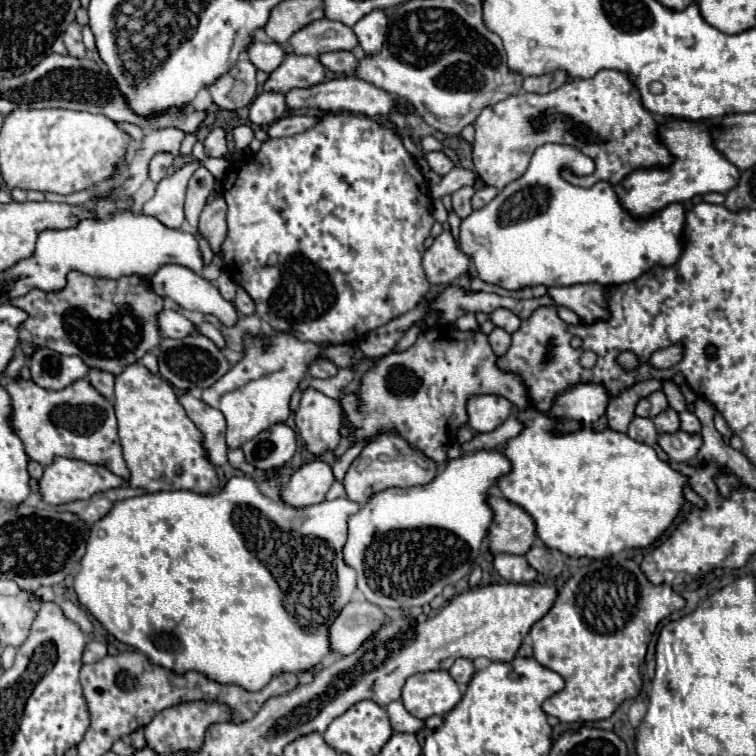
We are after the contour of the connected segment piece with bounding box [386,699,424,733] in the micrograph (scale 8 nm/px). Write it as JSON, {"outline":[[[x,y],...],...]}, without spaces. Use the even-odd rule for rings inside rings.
{"outline":[[[398,699],[398,701],[392,701],[388,707],[388,717],[390,717],[390,723],[392,723],[392,729],[396,733],[416,733],[418,729],[424,727],[424,721],[416,719],[414,715],[410,715],[404,707],[404,703]]]}

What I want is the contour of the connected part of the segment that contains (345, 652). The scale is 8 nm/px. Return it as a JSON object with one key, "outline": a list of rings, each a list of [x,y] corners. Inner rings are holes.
{"outline":[[[350,601],[328,627],[330,651],[336,657],[352,655],[386,621],[380,607],[368,601]]]}

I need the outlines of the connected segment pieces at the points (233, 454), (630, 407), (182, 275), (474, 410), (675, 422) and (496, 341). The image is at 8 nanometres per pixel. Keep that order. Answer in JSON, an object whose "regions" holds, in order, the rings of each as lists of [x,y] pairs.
{"regions":[[[[230,449],[230,453],[228,453],[228,461],[236,467],[236,469],[240,469],[240,471],[244,471],[244,473],[252,473],[254,469],[252,469],[252,465],[248,465],[246,461],[244,461],[244,453],[242,453],[242,449]]],[[[644,379],[644,381],[636,381],[632,387],[622,389],[616,397],[612,397],[608,403],[608,409],[606,409],[610,429],[624,433],[628,429],[628,423],[634,417],[634,407],[636,407],[638,399],[642,399],[658,389],[662,389],[662,381]]],[[[168,263],[164,267],[160,267],[156,271],[156,275],[152,275],[150,279],[150,287],[152,291],[156,291],[160,297],[170,297],[172,301],[176,301],[182,309],[188,309],[188,311],[200,311],[200,313],[210,313],[210,315],[216,315],[224,325],[232,327],[238,323],[238,313],[234,309],[234,305],[230,301],[226,301],[220,291],[210,283],[206,281],[204,277],[200,277],[198,273],[194,273],[192,269],[186,269],[186,267],[180,267],[176,263]]],[[[472,395],[468,399],[468,425],[474,433],[494,431],[512,413],[512,403],[500,395]]],[[[668,407],[658,417],[654,417],[654,425],[660,433],[676,433],[680,429],[680,417],[674,409]]],[[[494,329],[490,335],[488,335],[488,341],[490,341],[490,345],[492,345],[492,351],[500,357],[500,355],[506,355],[508,353],[508,347],[510,347],[510,343],[512,343],[512,337],[510,337],[510,333],[506,333],[504,329]]]]}

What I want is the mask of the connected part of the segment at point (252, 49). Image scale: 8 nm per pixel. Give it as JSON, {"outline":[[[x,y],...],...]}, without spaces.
{"outline":[[[254,41],[248,47],[248,55],[250,55],[250,61],[258,69],[262,69],[266,73],[272,73],[274,69],[278,69],[280,63],[284,61],[284,49],[278,43],[260,43],[260,41]]]}

